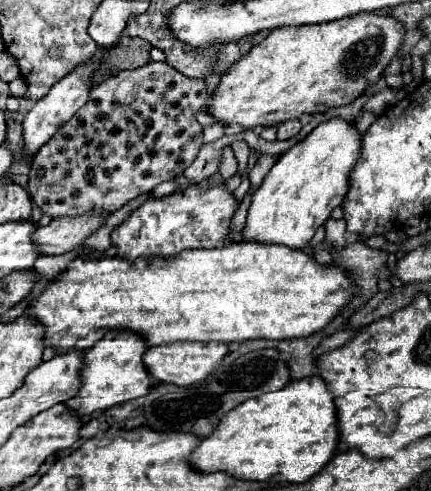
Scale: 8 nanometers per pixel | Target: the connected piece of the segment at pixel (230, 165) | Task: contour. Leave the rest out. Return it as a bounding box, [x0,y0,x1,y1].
[220,148,238,180]

